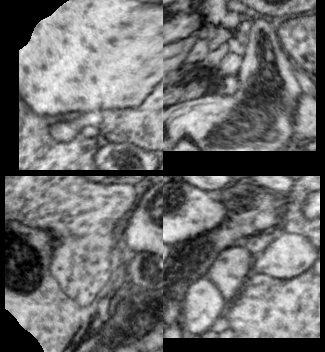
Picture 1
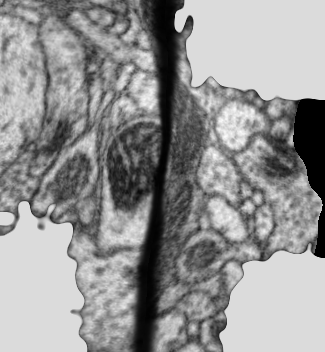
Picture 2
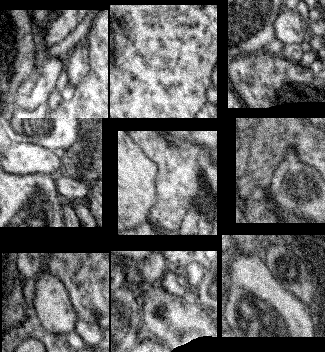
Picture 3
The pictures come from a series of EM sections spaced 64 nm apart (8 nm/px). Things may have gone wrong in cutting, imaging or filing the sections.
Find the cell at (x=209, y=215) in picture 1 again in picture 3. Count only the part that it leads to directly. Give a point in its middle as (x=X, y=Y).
(x=272, y=327)

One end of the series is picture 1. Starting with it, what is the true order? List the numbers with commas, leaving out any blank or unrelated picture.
1, 3, 2

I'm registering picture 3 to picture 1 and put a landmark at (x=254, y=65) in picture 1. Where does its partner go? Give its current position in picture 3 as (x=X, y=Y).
(x=234, y=15)

